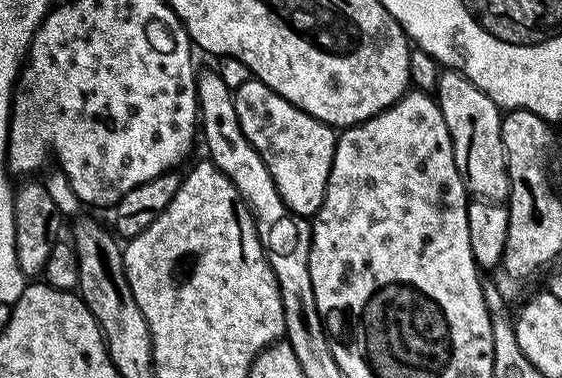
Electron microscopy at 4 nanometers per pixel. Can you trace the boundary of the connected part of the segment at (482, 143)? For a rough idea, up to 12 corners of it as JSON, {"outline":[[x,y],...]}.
{"outline":[[464,74],[436,100],[467,190],[505,202],[503,110]]}

